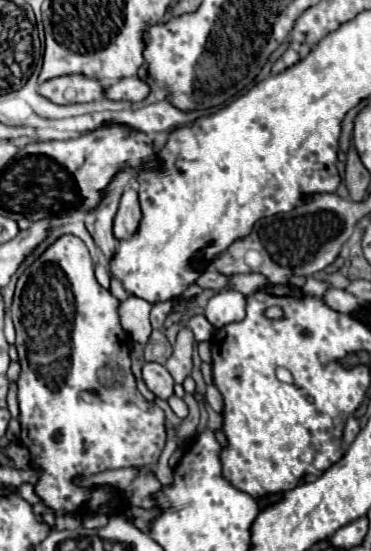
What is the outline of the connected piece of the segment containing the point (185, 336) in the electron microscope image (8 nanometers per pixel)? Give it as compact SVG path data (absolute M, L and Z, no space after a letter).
M182 328L178 332L178 340L174 344L174 352L164 364L166 370L172 374L176 384L182 384L186 376L192 372L192 352L194 352L194 334L190 328Z

